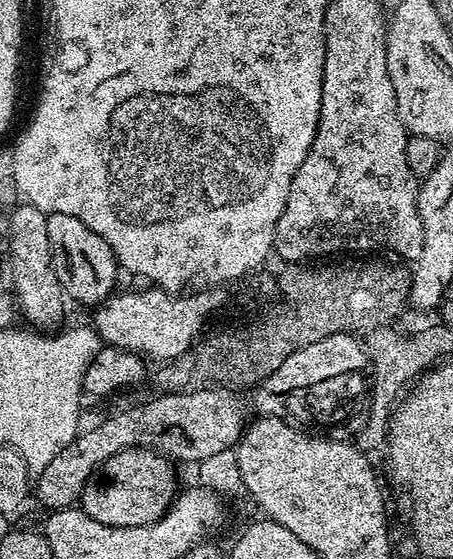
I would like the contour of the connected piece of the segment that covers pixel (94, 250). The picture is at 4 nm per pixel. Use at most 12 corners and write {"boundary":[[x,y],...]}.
{"boundary":[[72,214],[46,221],[63,293],[109,300],[120,265],[112,246]]}

